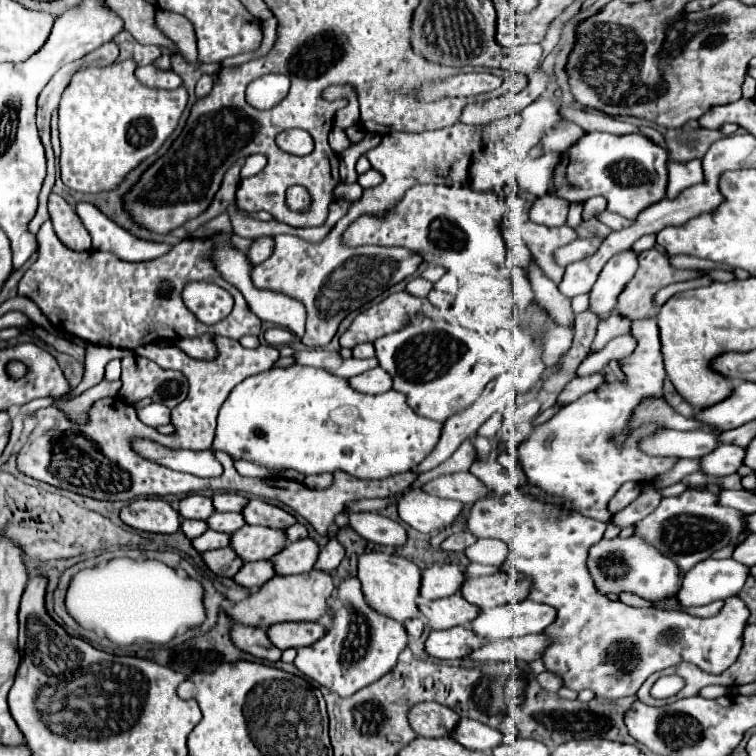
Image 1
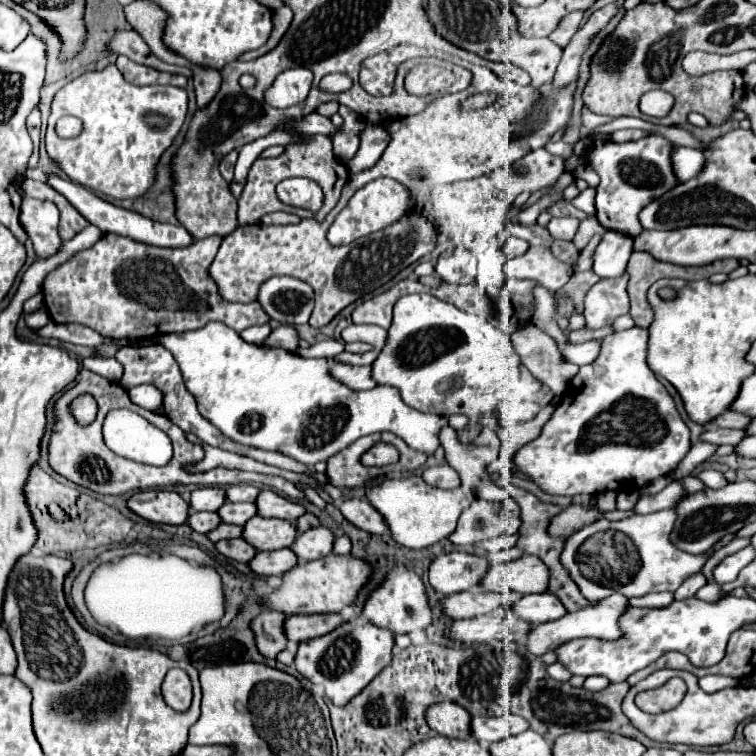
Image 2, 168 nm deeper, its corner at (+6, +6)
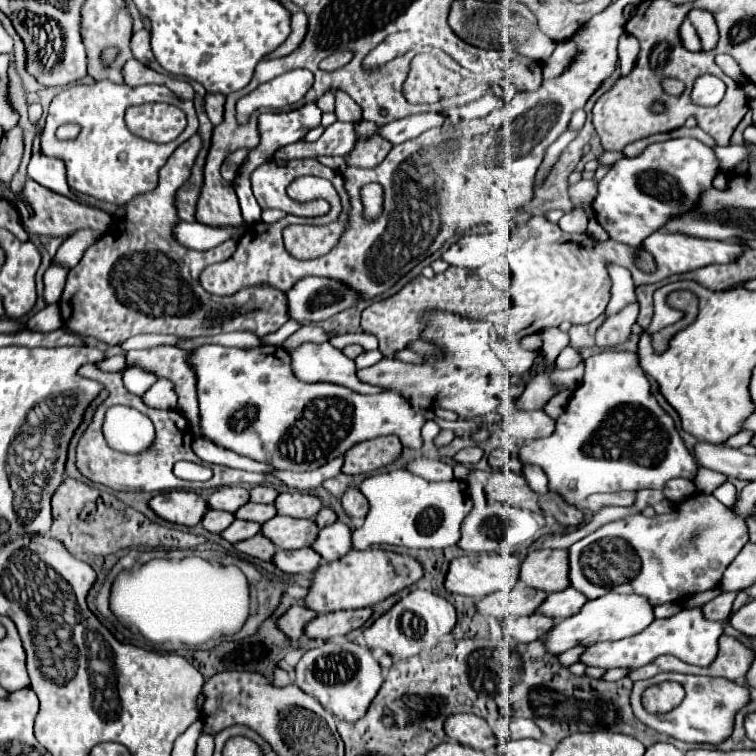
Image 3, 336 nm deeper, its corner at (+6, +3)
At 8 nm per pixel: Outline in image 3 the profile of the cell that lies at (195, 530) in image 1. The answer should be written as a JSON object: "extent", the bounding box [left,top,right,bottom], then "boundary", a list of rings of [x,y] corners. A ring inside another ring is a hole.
{"extent":[202,510,234,532],"boundary":[[[208,510],[204,520],[202,520],[202,526],[208,530],[208,532],[224,532],[232,522],[234,522],[234,514],[230,512],[218,512],[218,510]]]}

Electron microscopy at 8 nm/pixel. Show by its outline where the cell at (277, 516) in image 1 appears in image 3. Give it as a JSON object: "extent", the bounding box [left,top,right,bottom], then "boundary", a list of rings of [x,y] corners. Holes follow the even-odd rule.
{"extent":[276,492,322,518],"boundary":[[[282,492],[278,498],[276,498],[276,508],[278,508],[278,514],[284,514],[284,516],[294,516],[294,518],[316,518],[316,514],[320,512],[322,508],[322,500],[316,498],[314,494],[308,494],[308,492]]]}

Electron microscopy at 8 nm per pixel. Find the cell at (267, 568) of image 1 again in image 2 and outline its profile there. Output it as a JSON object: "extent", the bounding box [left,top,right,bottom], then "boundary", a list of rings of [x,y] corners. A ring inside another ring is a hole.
{"extent":[248,549,296,577],"boundary":[[[290,549],[262,551],[262,553],[256,553],[254,559],[248,563],[248,567],[262,577],[284,575],[284,571],[288,571],[294,565],[296,565],[296,555],[292,555]]]}

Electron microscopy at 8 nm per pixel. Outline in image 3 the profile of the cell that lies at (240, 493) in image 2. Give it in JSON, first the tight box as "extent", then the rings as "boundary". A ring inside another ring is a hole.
{"extent":[250,486,280,504],"boundary":[[[254,486],[252,490],[250,490],[250,494],[252,494],[252,498],[250,498],[250,502],[262,502],[262,504],[272,504],[274,500],[276,500],[276,496],[280,494],[274,486]]]}

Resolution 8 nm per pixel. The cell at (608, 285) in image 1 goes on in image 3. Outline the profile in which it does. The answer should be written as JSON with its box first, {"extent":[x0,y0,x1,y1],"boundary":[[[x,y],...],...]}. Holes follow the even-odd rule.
{"extent":[596,306,638,348],"boundary":[[[628,306],[628,310],[606,318],[604,324],[598,328],[596,344],[600,348],[614,348],[618,344],[624,344],[632,334],[632,324],[638,318],[638,306]]]}

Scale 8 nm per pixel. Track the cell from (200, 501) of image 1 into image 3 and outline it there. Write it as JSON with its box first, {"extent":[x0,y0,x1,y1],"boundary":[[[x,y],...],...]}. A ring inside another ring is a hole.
{"extent":[208,486,250,512],"boundary":[[[230,486],[230,488],[220,488],[216,490],[208,504],[210,508],[214,510],[226,510],[226,512],[236,512],[240,506],[248,504],[250,500],[250,492],[248,488],[242,488],[242,486]]]}

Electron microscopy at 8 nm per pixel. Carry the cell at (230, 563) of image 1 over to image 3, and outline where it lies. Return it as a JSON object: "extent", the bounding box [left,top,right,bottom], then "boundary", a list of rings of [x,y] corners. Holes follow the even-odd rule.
{"extent":[236,534,276,560],"boundary":[[[256,534],[254,538],[242,540],[236,544],[236,550],[260,558],[260,560],[272,560],[272,556],[276,554],[276,546],[272,544],[272,540],[268,540],[264,534]]]}

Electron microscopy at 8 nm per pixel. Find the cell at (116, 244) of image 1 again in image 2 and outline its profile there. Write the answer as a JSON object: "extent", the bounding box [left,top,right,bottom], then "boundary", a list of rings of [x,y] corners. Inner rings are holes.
{"extent":[48,177,194,247],"boundary":[[[50,177],[48,183],[58,191],[62,193],[76,209],[78,213],[88,219],[92,225],[96,225],[102,233],[114,233],[114,235],[122,235],[122,237],[130,237],[132,241],[138,241],[138,243],[144,243],[144,245],[156,245],[156,247],[186,247],[188,243],[192,243],[194,239],[188,235],[188,231],[184,231],[184,227],[180,225],[168,225],[168,223],[156,223],[156,221],[150,221],[134,211],[128,211],[128,209],[122,209],[122,207],[114,207],[112,203],[108,201],[102,201],[100,197],[96,197],[94,193],[86,191],[86,187],[78,185],[78,183],[72,183],[70,179],[60,179],[60,177]]]}

